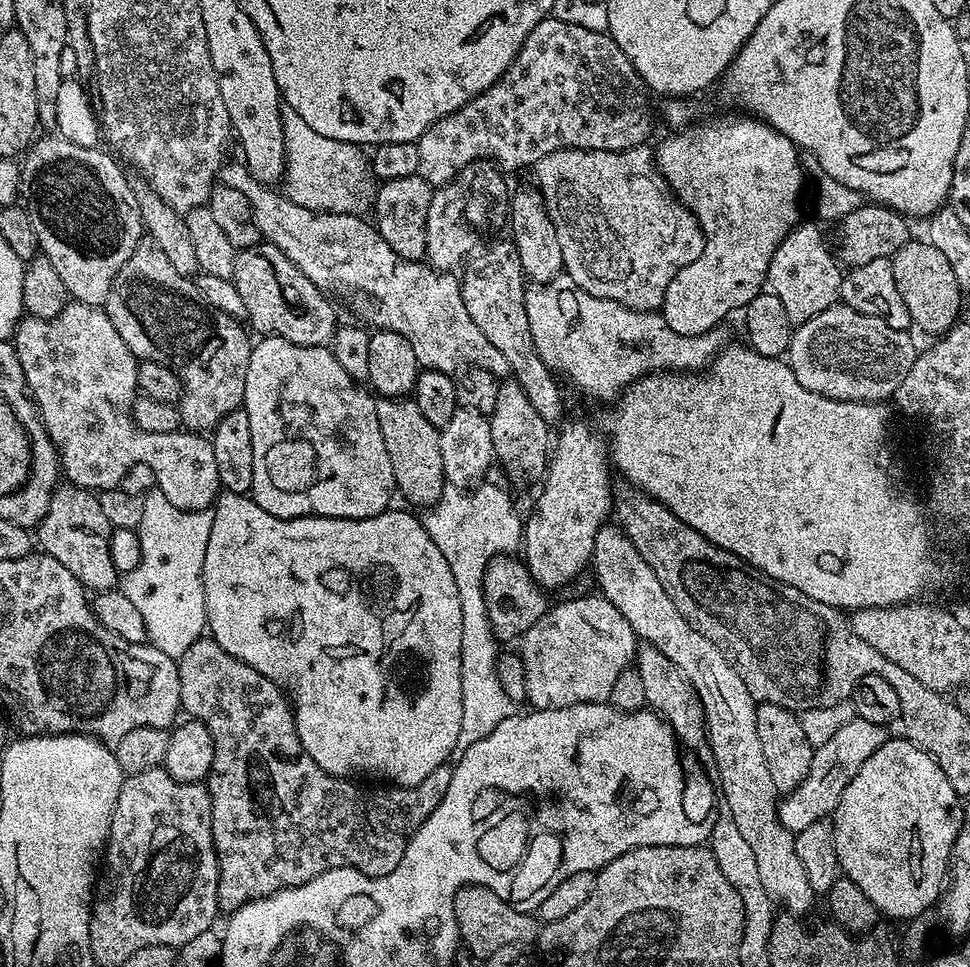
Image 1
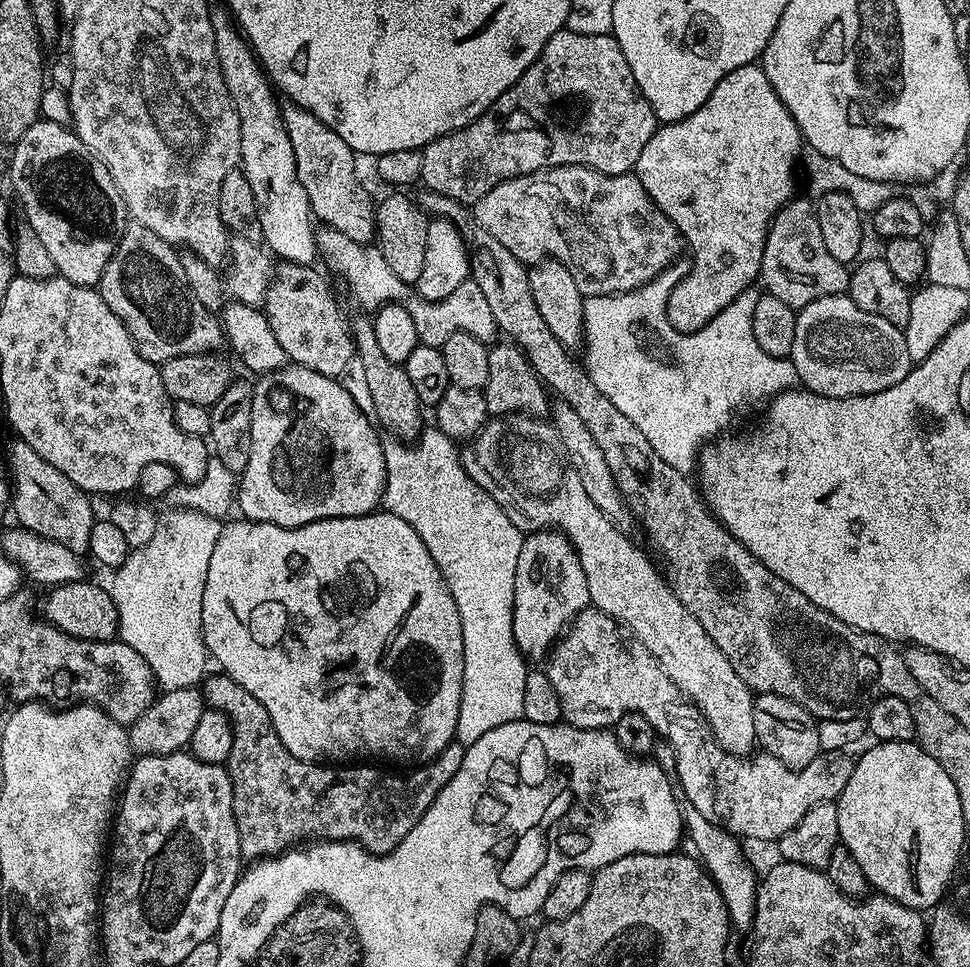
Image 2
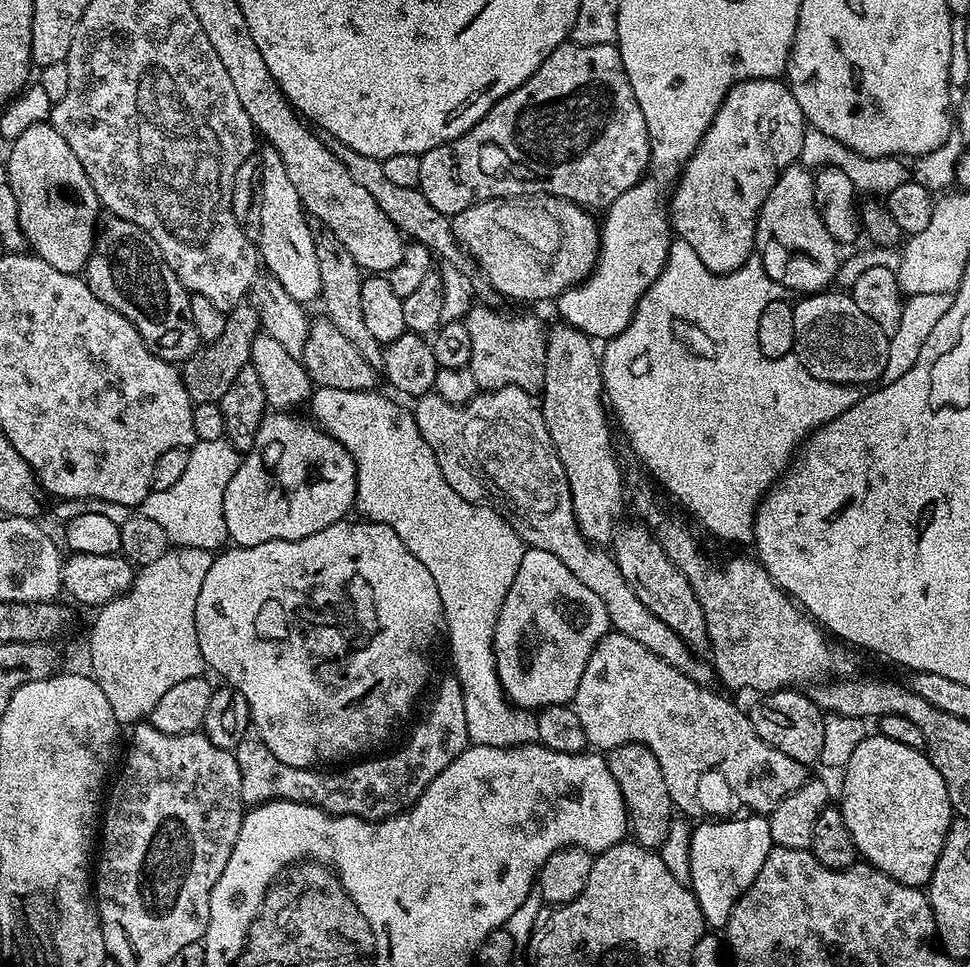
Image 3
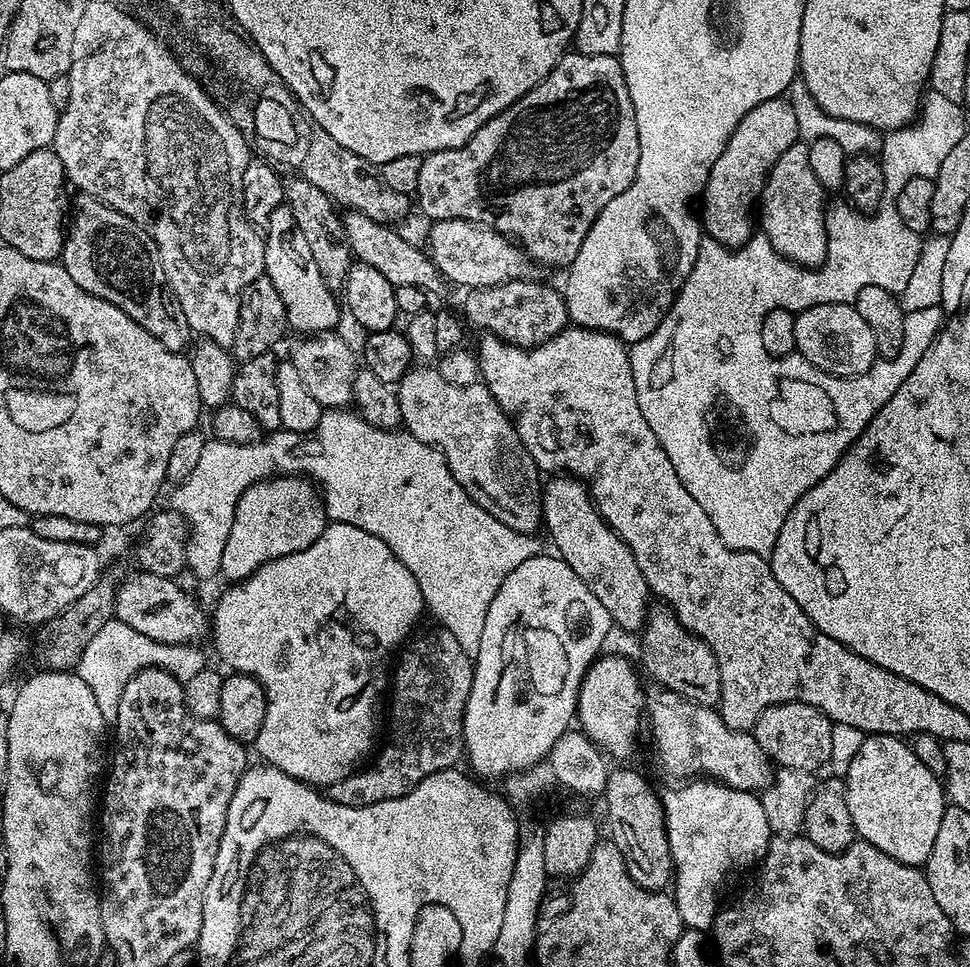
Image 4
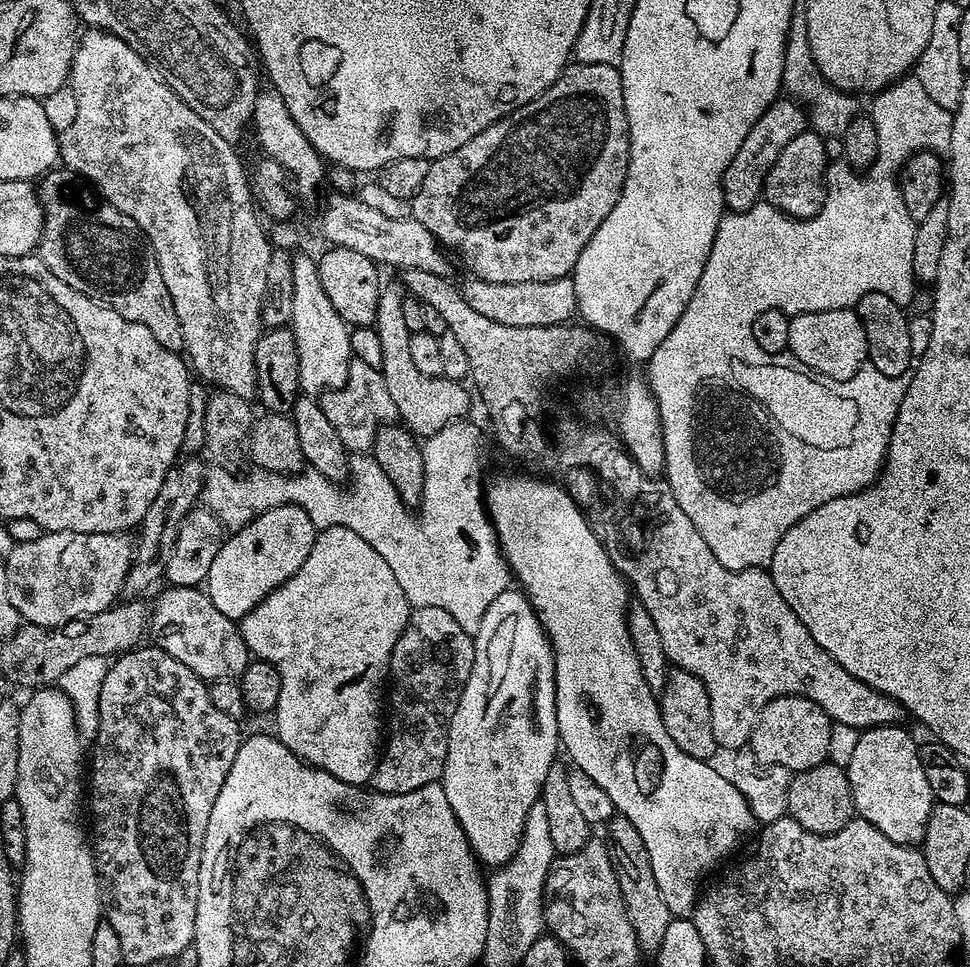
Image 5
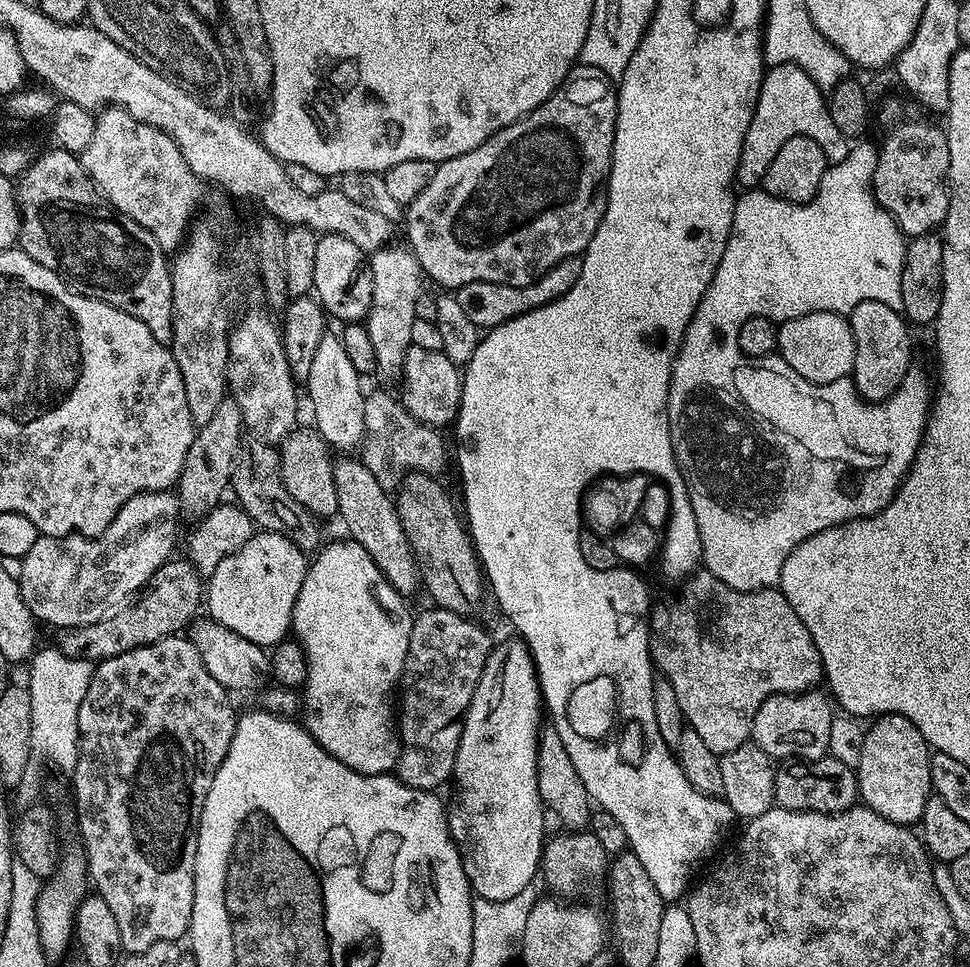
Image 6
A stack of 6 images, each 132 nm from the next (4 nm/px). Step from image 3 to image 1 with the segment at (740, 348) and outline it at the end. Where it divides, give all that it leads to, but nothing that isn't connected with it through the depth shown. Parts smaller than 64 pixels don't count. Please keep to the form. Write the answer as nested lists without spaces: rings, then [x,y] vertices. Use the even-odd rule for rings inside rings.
[[[566,274],[556,276],[545,284],[532,284],[524,297],[530,334],[534,334],[534,346],[542,362],[553,370],[561,368],[582,391],[593,392],[609,402],[615,401],[628,385],[642,376],[663,374],[669,369],[683,373],[703,369],[726,344],[723,327],[717,326],[700,336],[680,336],[670,330],[659,311],[635,312],[613,300],[603,300],[582,290],[582,286],[578,286],[574,278]]]

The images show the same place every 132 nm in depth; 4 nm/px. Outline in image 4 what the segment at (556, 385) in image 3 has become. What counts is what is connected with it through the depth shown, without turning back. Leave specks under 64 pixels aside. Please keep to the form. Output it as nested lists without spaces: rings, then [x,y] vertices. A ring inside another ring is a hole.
[[[556,474],[549,480],[552,481],[549,484],[547,481],[542,488],[542,522],[546,528],[548,526],[548,532],[552,535],[552,544],[557,548],[553,549],[560,559],[568,563],[570,570],[574,570],[574,574],[578,574],[578,578],[582,578],[582,582],[590,586],[594,598],[598,598],[598,602],[606,606],[606,614],[610,614],[612,623],[617,629],[639,633],[648,616],[650,593],[646,578],[642,578],[642,570],[638,570],[638,562],[634,562],[630,546],[626,546],[623,538],[600,515],[592,499],[589,485],[583,479],[571,474]]]

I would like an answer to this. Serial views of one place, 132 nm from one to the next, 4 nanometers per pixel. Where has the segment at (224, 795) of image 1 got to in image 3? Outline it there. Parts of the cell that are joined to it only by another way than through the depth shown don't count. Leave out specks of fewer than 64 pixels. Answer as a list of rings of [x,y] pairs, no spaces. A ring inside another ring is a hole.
[[[452,674],[438,680],[430,688],[433,700],[428,704],[428,713],[411,725],[412,737],[397,752],[361,759],[348,766],[353,768],[345,772],[286,766],[286,762],[278,762],[278,758],[270,754],[266,742],[259,735],[249,735],[234,749],[242,774],[240,799],[248,806],[266,804],[269,800],[293,800],[299,804],[313,804],[332,816],[357,816],[363,820],[386,820],[411,808],[426,786],[430,786],[446,766],[456,761],[458,754],[470,747],[462,686]]]

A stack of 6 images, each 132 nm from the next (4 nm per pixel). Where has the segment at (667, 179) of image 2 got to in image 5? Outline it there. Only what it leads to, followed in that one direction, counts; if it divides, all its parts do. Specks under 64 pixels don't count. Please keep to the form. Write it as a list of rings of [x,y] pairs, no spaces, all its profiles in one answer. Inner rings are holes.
[[[778,98],[754,122],[750,134],[746,134],[746,142],[734,154],[734,162],[724,175],[724,207],[728,212],[748,212],[750,206],[761,203],[764,196],[764,180],[770,174],[770,166],[778,162],[778,154],[786,150],[793,138],[806,131],[806,112],[797,101],[791,98]]]

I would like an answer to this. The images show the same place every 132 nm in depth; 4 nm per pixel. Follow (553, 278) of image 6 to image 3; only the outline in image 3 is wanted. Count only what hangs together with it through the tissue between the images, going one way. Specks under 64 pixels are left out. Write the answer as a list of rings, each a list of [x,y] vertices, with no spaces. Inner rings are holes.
[[[473,303],[463,321],[466,330],[470,330],[470,346],[472,347],[467,367],[474,374],[477,389],[495,390],[506,386],[518,386],[526,392],[539,393],[544,387],[546,378],[546,348],[548,346],[546,324],[528,312],[522,313],[521,316],[507,316],[506,313],[499,312],[496,308],[487,308],[484,304],[487,303]]]

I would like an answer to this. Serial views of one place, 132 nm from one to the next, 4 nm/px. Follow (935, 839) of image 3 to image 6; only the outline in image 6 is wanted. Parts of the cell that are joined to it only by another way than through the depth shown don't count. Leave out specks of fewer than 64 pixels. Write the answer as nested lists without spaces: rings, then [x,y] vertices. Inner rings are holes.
[[[877,716],[871,721],[872,729],[869,727],[864,734],[862,742],[861,760],[855,766],[856,786],[859,799],[863,807],[882,814],[895,824],[905,826],[915,825],[924,816],[926,802],[933,795],[932,783],[930,782],[930,749],[922,738],[918,726],[901,716]]]

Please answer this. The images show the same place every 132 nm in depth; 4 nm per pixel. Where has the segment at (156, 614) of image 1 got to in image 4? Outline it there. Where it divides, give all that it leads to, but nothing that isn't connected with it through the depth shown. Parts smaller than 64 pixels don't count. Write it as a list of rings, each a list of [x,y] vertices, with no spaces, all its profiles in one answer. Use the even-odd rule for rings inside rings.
[[[114,618],[106,622],[98,634],[94,634],[94,639],[86,645],[86,650],[82,650],[82,658],[76,663],[74,671],[82,678],[82,682],[86,682],[86,686],[90,686],[90,690],[94,690],[94,698],[98,698],[98,708],[102,710],[105,721],[112,722],[118,714],[118,702],[122,698],[124,687],[134,674],[144,668],[159,668],[161,672],[169,672],[181,682],[189,680],[198,674],[198,670],[206,667],[206,660],[198,649],[199,647],[190,644],[163,644],[154,638],[148,638],[146,634],[138,634],[138,630],[126,626],[126,622]]]

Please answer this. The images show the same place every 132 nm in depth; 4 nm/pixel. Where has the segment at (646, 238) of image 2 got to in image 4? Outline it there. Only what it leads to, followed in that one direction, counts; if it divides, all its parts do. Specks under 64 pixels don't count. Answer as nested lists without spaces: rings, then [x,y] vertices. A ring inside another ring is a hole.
[[[437,220],[428,235],[426,251],[432,263],[440,271],[441,277],[452,284],[461,284],[464,290],[498,286],[511,280],[523,280],[533,275],[533,261],[529,260],[524,249],[517,246],[502,232],[495,232],[490,226],[469,220]]]

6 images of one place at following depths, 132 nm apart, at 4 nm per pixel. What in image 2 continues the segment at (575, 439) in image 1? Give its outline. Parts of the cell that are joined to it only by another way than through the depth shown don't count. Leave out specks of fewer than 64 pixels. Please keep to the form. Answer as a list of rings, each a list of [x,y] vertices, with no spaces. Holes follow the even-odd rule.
[[[558,530],[527,533],[522,542],[522,554],[518,554],[518,570],[514,574],[512,630],[517,651],[525,658],[547,657],[568,625],[589,604],[586,574],[582,574],[582,562],[578,562],[572,543]]]

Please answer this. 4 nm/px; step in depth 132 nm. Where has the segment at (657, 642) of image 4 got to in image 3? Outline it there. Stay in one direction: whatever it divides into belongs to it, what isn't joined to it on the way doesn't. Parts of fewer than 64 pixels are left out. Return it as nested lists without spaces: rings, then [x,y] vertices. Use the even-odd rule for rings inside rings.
[[[625,523],[616,533],[612,548],[614,549],[614,559],[622,578],[634,590],[638,602],[654,614],[654,618],[660,618],[674,634],[678,634],[684,643],[692,649],[693,653],[704,654],[709,651],[708,627],[706,626],[706,614],[690,586],[690,582],[670,562],[666,550],[656,541],[653,529],[645,526],[643,523],[636,524]],[[628,524],[628,525],[627,525]],[[704,652],[704,653],[700,653]]]

